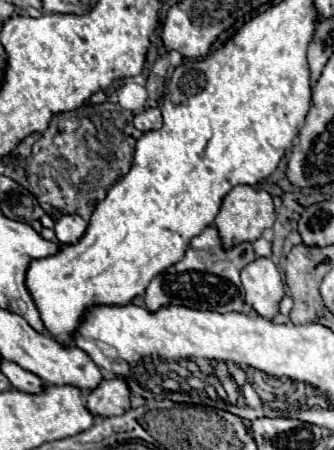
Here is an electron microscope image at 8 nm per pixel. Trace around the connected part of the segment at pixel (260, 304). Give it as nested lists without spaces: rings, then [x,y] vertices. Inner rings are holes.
[[[256,257],[252,263],[248,263],[242,271],[242,285],[246,289],[246,303],[250,307],[254,307],[258,311],[258,315],[272,319],[278,313],[278,303],[284,297],[284,287],[282,287],[282,279],[280,273],[276,269],[276,265],[272,263],[270,257]]]

